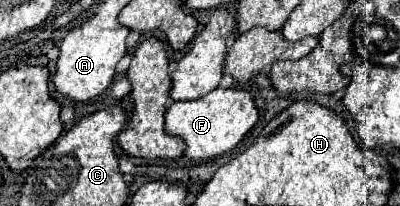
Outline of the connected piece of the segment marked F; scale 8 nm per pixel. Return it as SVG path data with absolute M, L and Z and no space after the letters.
M215 88L209 94L197 100L179 100L173 102L165 112L165 130L169 134L177 134L187 142L185 156L199 160L199 158L213 158L223 152L235 148L243 136L255 126L259 120L259 110L255 104L253 94L247 88Z

